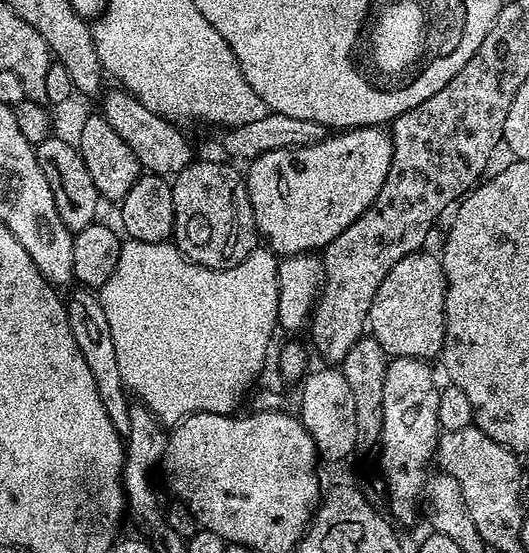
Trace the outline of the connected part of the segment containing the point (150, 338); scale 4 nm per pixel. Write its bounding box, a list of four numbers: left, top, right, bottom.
[100,238,280,424]

